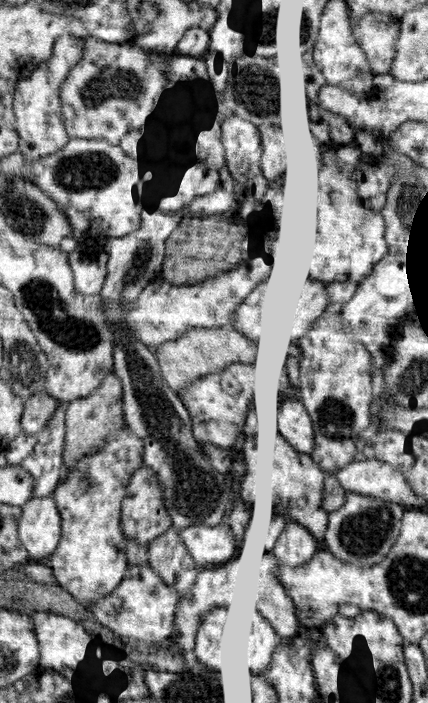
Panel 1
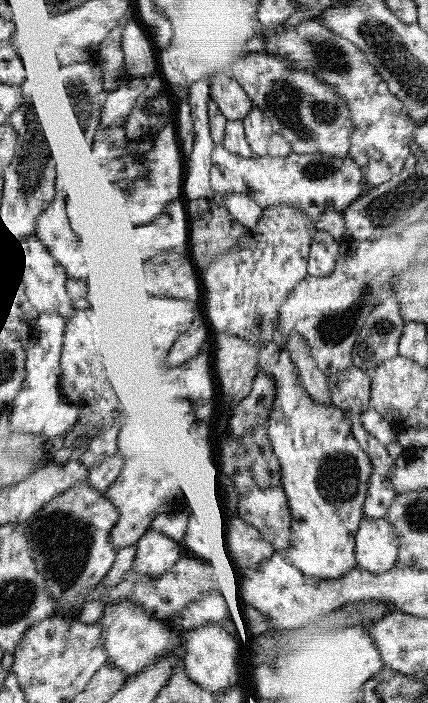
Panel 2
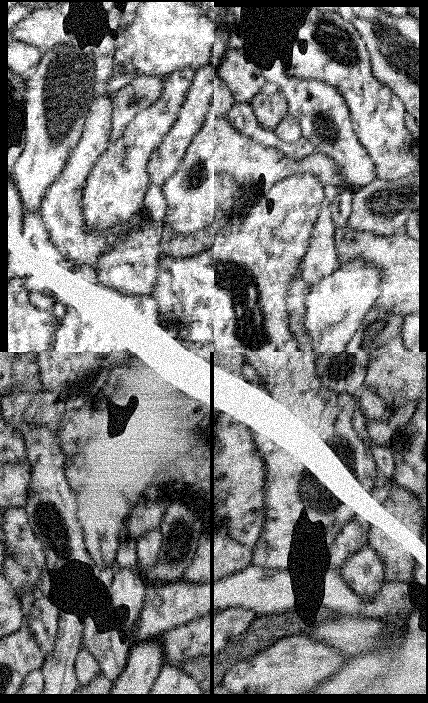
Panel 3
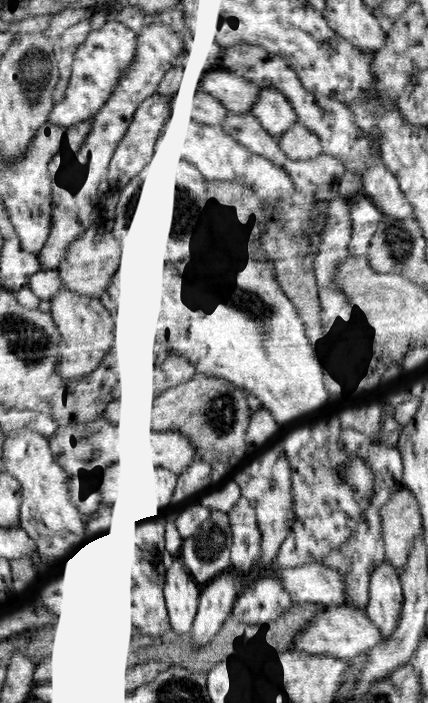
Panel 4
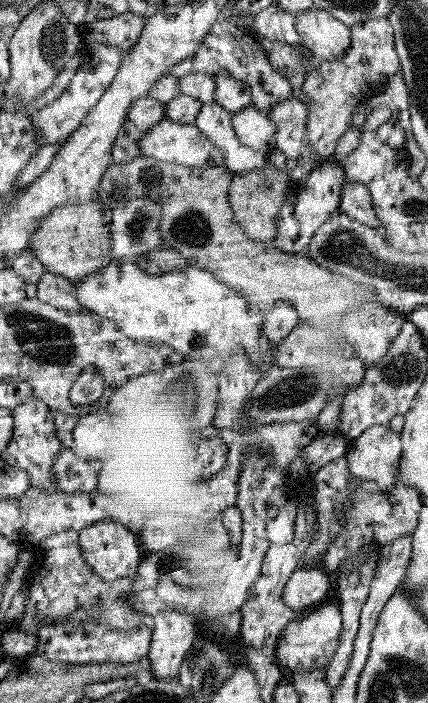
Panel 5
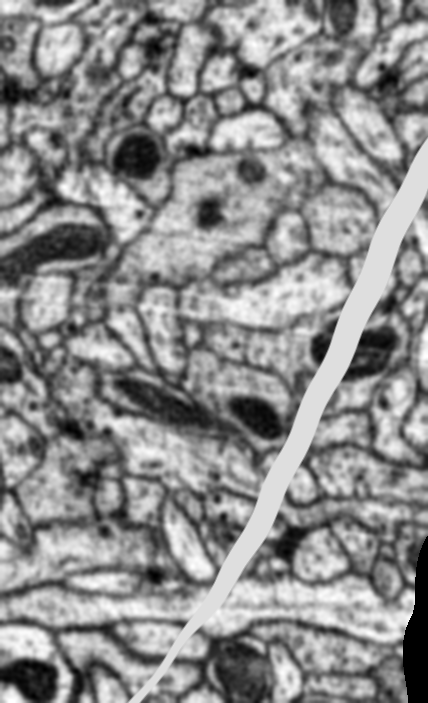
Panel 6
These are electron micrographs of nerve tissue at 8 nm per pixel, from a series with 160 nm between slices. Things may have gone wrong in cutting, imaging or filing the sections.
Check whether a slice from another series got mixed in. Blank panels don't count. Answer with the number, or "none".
none

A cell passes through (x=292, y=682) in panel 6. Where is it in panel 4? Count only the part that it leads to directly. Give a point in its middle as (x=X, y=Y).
(x=182, y=594)

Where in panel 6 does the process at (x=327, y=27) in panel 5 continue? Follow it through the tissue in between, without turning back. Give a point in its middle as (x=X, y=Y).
(x=57, y=45)

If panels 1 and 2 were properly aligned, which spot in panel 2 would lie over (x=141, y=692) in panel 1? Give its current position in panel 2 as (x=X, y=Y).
(x=270, y=691)

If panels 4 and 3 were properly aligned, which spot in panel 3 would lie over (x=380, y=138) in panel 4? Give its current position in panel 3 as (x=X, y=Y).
(x=354, y=116)

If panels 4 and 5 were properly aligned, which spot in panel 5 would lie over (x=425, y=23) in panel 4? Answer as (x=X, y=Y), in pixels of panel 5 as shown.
(x=381, y=15)

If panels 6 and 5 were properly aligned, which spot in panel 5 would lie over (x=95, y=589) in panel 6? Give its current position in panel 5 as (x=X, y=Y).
(x=339, y=593)

